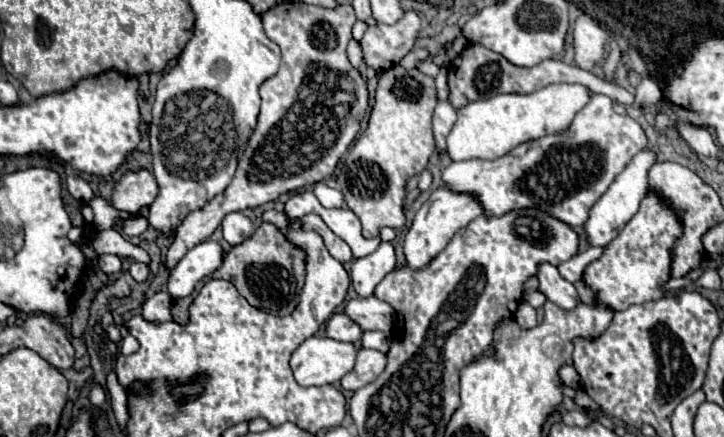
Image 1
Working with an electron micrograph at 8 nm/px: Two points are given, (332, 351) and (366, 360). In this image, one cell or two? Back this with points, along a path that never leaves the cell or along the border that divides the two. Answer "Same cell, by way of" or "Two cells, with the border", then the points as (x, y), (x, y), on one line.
Two cells, with the border (338, 386), (340, 380), (346, 374), (348, 374), (348, 372), (351, 372), (352, 368), (354, 368), (358, 346)

